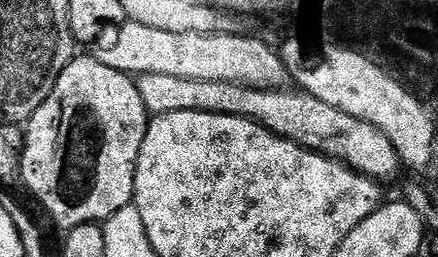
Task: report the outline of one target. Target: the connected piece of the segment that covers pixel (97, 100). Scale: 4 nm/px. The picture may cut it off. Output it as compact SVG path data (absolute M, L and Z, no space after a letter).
M76 55L71 62L61 71L49 99L37 107L37 111L25 125L25 136L23 138L23 172L21 174L22 184L27 184L27 189L47 208L47 213L60 225L63 231L77 227L78 225L90 225L92 223L105 223L121 207L132 204L135 200L135 172L137 171L137 159L141 155L141 143L145 143L145 131L149 124L149 114L145 107L145 101L141 99L138 84L128 74L117 71L113 67L105 67L98 56L82 57Z

